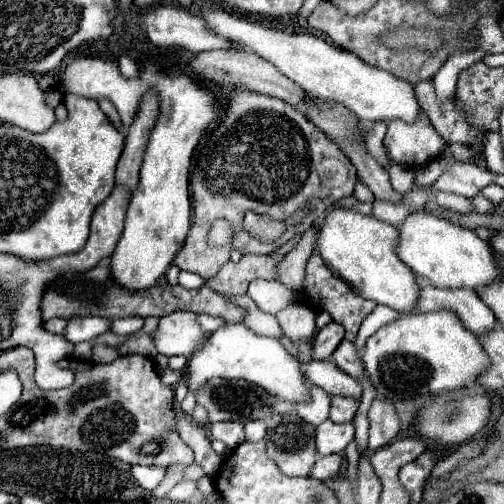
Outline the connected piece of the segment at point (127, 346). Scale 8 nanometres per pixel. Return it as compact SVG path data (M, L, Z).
M146 318L144 328L142 328L134 338L130 338L130 340L124 342L122 346L118 346L120 354L122 354L122 356L126 356L126 354L142 354L142 356L154 358L154 342L150 340L148 334L158 326L158 320L160 320L160 318Z

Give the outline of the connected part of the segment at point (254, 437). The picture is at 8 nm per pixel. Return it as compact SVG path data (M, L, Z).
M250 420L248 424L244 424L244 428L246 428L246 440L248 440L248 442L258 442L258 440L262 440L264 434L266 434L266 424L264 424L264 420Z

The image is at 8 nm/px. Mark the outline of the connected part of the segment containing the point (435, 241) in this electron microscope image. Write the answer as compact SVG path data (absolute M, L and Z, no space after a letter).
M414 212L406 216L400 230L398 256L418 276L436 288L470 288L478 290L500 280L502 268L494 260L490 244L470 228L458 226L434 214Z

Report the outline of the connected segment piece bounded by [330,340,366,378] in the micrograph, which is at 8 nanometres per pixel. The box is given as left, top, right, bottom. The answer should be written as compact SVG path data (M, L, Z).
M342 340L342 344L336 348L336 352L334 352L334 356L330 356L330 360L332 360L340 370L344 370L346 374L350 374L352 378L364 378L364 376L366 376L364 364L362 364L362 360L358 358L358 350L356 350L354 342Z

